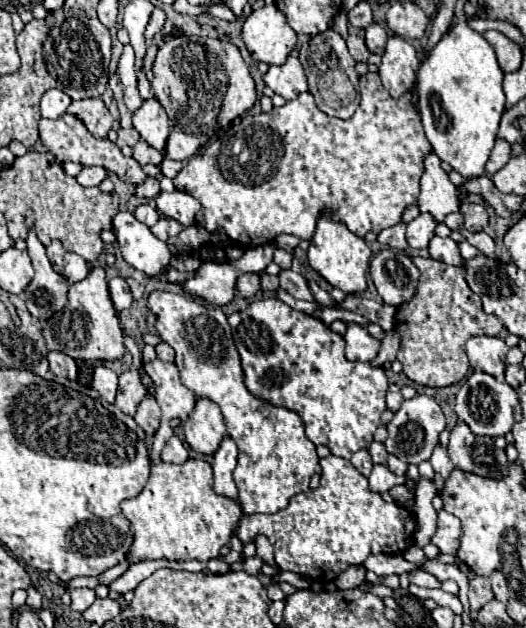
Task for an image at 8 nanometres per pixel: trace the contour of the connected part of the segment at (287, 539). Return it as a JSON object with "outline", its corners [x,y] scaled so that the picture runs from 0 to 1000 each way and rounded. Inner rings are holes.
{"outline":[[[622,726],[614,729],[614,755],[610,755],[610,771],[603,780],[584,780],[572,787],[561,787],[553,793],[549,806],[530,812],[527,818],[489,818],[489,822],[462,822],[451,841],[451,854],[462,866],[473,860],[485,860],[489,850],[504,850],[511,863],[523,873],[523,898],[530,904],[565,911],[580,917],[584,924],[603,924],[603,927],[622,927],[637,924],[652,908],[675,898],[690,898],[698,885],[705,882],[762,882],[785,866],[785,847],[789,847],[789,831],[785,818],[770,812],[759,803],[740,803],[728,799],[728,793],[713,783],[702,780],[698,761],[683,755],[663,732],[644,729],[644,726]]]}

